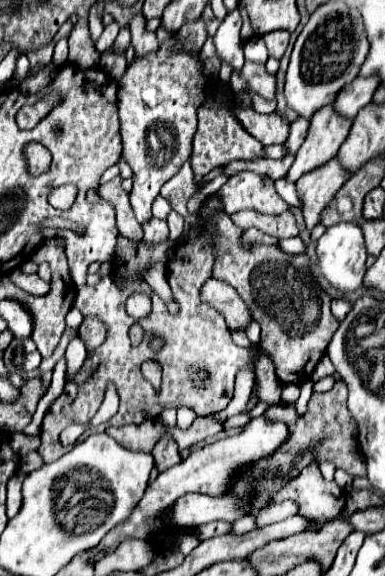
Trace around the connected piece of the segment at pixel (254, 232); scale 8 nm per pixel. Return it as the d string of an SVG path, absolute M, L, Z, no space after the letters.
M257 228L245 230L243 236L241 236L241 242L245 242L245 246L255 246L257 242L261 242L261 244L277 244L277 240L273 236L267 236L265 232L261 232Z

